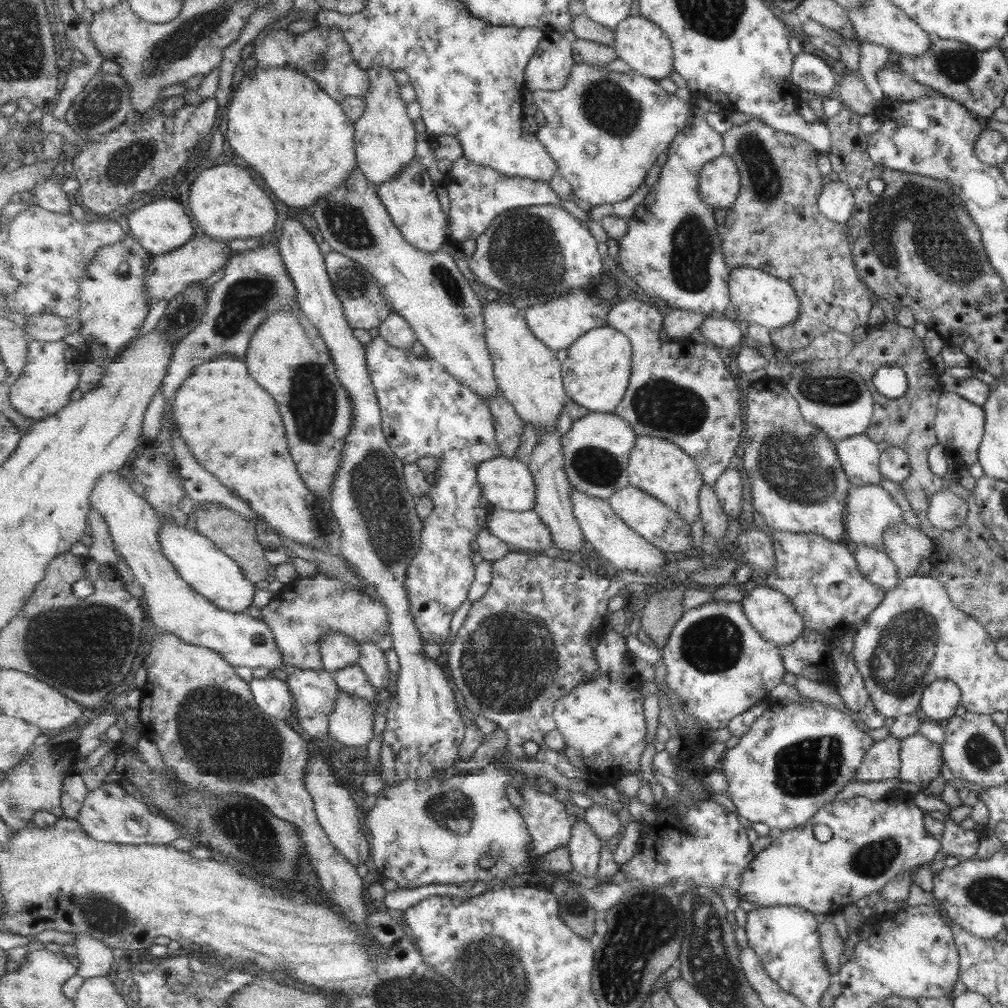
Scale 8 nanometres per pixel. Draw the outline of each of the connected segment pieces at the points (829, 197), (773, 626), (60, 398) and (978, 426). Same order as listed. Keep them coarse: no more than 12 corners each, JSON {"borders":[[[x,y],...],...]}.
{"borders":[[[846,179],[824,184],[820,212],[838,224],[851,218],[855,198]],[[751,584],[740,605],[772,644],[792,644],[805,630],[792,602]],[[31,339],[14,407],[41,421],[72,404],[88,354]],[[943,391],[933,424],[958,466],[978,460],[983,407]]]}

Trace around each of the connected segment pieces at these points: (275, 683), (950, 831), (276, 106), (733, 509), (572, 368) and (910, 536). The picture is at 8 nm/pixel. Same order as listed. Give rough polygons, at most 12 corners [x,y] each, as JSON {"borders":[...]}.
{"borders":[[[284,675],[255,678],[265,713],[295,717],[295,695]],[[943,817],[939,854],[975,858],[980,834]],[[294,67],[244,75],[228,140],[292,208],[359,168],[357,122]],[[728,469],[714,486],[730,519],[742,512],[742,478]],[[610,324],[562,362],[569,398],[614,413],[631,387],[635,348]],[[905,521],[883,532],[899,580],[914,576],[936,546]]]}

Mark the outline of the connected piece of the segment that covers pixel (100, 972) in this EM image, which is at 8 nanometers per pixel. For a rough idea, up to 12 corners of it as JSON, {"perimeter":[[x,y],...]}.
{"perimeter":[[89,934],[76,935],[80,976],[109,975],[114,948]]}

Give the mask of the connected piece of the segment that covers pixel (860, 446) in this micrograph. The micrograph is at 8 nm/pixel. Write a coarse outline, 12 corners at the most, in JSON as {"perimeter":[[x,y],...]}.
{"perimeter":[[865,434],[836,442],[852,485],[881,484],[881,453]]}

